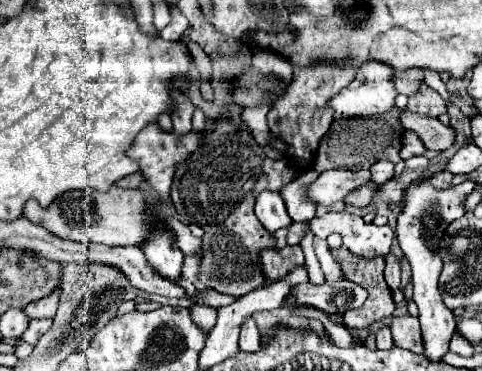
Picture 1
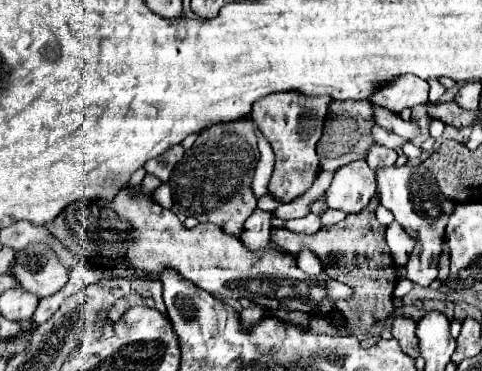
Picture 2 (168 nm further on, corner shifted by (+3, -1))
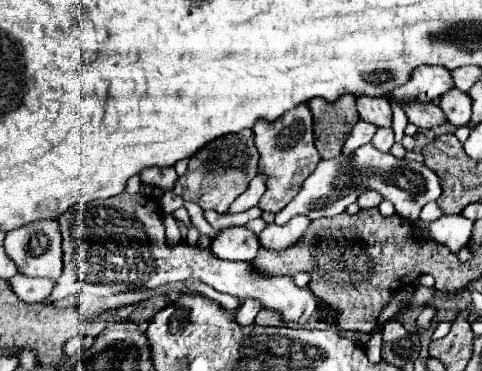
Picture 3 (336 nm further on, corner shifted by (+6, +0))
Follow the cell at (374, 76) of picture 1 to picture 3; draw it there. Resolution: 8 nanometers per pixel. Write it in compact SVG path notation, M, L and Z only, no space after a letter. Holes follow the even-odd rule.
M417 67L413 71L409 83L397 87L397 91L391 91L391 99L401 109L411 103L431 103L433 99L441 97L453 87L451 73L443 67Z

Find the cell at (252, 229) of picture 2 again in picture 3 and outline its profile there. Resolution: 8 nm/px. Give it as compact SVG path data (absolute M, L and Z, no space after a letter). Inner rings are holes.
M227 227L213 239L211 249L221 259L253 261L259 249L259 239L247 227Z

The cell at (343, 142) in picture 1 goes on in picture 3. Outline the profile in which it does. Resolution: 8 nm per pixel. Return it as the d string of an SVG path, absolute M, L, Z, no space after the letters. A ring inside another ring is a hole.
M341 95L341 99L337 99L335 103L325 103L325 99L311 99L309 107L311 107L313 119L315 119L315 147L317 147L319 155L323 159L333 159L333 157L341 155L341 147L343 147L345 139L351 135L353 123L359 121L355 95Z

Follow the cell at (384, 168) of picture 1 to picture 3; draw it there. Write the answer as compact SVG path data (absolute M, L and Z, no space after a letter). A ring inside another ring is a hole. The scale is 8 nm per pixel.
M379 127L377 133L375 133L375 137L371 139L371 143L377 145L379 151L389 153L391 151L391 145L393 145L393 129L381 129Z

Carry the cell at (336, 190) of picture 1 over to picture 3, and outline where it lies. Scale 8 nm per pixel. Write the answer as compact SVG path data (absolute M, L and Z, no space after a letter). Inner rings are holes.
M365 189L359 197L357 197L357 201L355 201L357 205L359 205L359 209L369 209L369 207L377 207L379 203L381 203L381 195L377 195L377 191L371 191L371 189Z

